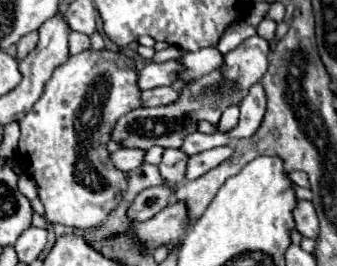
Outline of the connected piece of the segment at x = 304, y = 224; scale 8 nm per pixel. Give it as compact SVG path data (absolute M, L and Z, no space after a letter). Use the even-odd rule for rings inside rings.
M298 201L296 209L294 209L294 221L296 221L296 229L300 231L302 237L312 237L318 239L318 217L314 211L314 205L310 201Z

